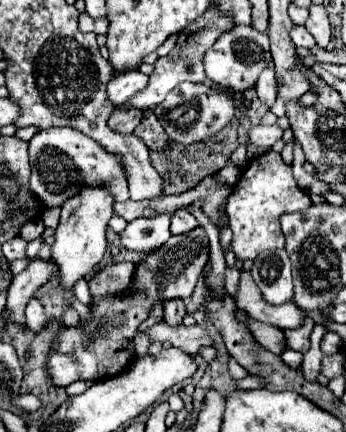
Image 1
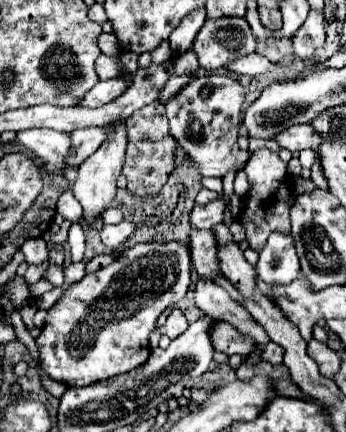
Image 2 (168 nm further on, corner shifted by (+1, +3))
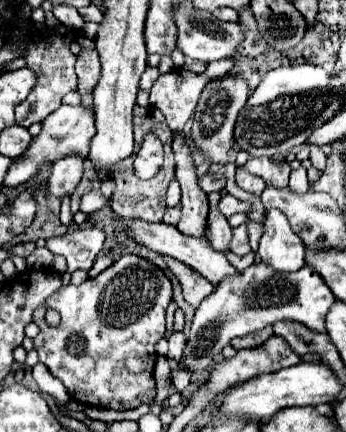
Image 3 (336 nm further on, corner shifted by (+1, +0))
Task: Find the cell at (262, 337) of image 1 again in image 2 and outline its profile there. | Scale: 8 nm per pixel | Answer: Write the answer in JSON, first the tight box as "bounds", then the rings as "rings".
{"bounds":[195,279,269,345],"rings":[[[199,279],[195,303],[205,315],[221,317],[221,321],[231,323],[235,329],[241,329],[241,333],[249,333],[249,337],[253,337],[259,345],[269,343],[269,335],[261,329],[261,325],[257,325],[257,321],[249,317],[247,309],[241,303],[233,301],[229,293],[225,293],[225,289],[221,289],[217,283]]]}

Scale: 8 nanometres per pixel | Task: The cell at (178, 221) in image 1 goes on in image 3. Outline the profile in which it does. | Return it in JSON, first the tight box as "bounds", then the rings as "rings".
{"bounds":[219,196,251,218],"rings":[[[223,196],[221,198],[221,204],[219,204],[219,210],[229,218],[231,214],[235,214],[235,212],[243,212],[243,214],[249,214],[251,212],[251,204],[249,202],[241,202],[241,200],[237,200],[237,198],[233,198],[233,196]]]}

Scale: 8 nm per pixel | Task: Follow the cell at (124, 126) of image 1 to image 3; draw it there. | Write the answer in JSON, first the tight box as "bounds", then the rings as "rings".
{"bounds":[45,156,83,196],"rings":[[[67,156],[53,164],[53,170],[47,178],[45,190],[49,196],[67,196],[71,194],[77,184],[81,182],[81,172],[83,172],[83,160],[77,156]]]}

